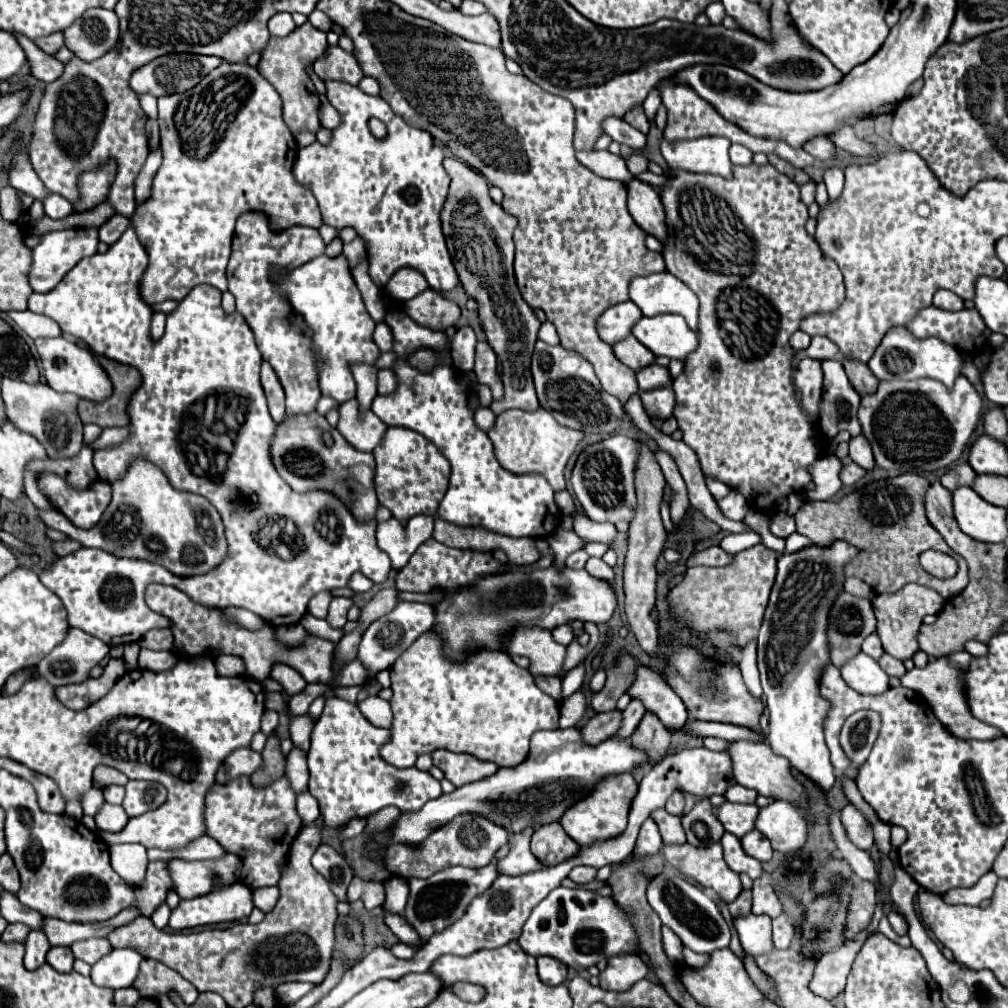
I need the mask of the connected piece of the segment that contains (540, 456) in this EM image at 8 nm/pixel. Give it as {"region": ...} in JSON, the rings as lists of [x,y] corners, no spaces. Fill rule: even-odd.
{"region":[[[538,408],[536,412],[524,412],[524,410],[506,410],[500,416],[496,416],[494,428],[488,432],[496,458],[502,468],[514,472],[514,474],[542,474],[550,482],[554,492],[566,490],[566,478],[564,470],[574,454],[576,446],[582,442],[584,432],[560,426],[550,412],[544,408]]]}

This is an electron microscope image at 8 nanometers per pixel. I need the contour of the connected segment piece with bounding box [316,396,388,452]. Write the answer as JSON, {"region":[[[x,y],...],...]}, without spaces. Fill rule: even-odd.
{"region":[[[322,396],[316,410],[324,414],[333,408],[339,410],[337,429],[354,448],[362,452],[372,452],[376,444],[380,444],[380,440],[384,438],[384,432],[388,430],[388,426],[374,412],[368,410],[364,416],[360,415],[360,406],[356,398],[338,403],[328,396]]]}

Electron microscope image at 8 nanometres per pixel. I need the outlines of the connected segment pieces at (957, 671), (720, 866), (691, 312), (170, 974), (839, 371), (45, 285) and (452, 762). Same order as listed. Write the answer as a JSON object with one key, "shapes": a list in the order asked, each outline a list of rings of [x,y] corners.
{"shapes":[[[[958,652],[958,654],[950,654],[944,658],[936,658],[934,662],[930,662],[926,668],[914,668],[910,672],[906,672],[900,682],[902,686],[918,692],[922,698],[926,698],[926,702],[930,704],[932,712],[936,714],[936,718],[954,734],[954,736],[962,736],[962,738],[972,738],[972,740],[990,740],[996,736],[1002,736],[998,728],[992,728],[988,724],[982,724],[980,720],[976,720],[968,708],[968,696],[966,696],[966,684],[964,684],[964,674],[968,670],[968,664],[972,662],[974,656],[970,656],[968,652]]],[[[690,844],[662,846],[666,862],[678,868],[686,878],[696,880],[702,888],[712,888],[726,904],[736,900],[742,892],[740,876],[728,868],[722,858],[722,846],[712,844],[708,848],[694,848]]],[[[670,272],[634,278],[630,284],[630,300],[644,316],[680,314],[694,332],[698,328],[698,296]]],[[[156,960],[142,962],[134,988],[138,988],[144,998],[156,998],[158,994],[166,994],[168,990],[176,990],[186,1004],[192,1004],[198,998],[198,990],[194,988],[194,984]]],[[[824,360],[822,362],[822,370],[824,370],[824,398],[820,404],[820,428],[824,432],[826,438],[834,438],[840,430],[848,430],[850,436],[854,438],[856,434],[860,436],[860,422],[858,422],[858,406],[860,406],[860,396],[856,394],[856,390],[852,388],[844,366],[840,360]]],[[[72,228],[48,232],[42,236],[42,242],[32,250],[32,272],[30,284],[34,292],[50,292],[64,278],[64,274],[78,264],[84,256],[96,254],[98,248],[98,230],[96,228]]],[[[436,750],[432,754],[432,760],[434,760],[434,766],[438,766],[454,786],[464,786],[474,780],[480,780],[488,774],[494,774],[498,768],[492,762],[476,760],[476,756],[454,754],[448,750]]]]}

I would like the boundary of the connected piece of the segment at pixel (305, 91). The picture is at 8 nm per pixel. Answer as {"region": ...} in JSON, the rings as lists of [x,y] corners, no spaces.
{"region":[[[310,22],[298,26],[292,34],[286,38],[270,38],[268,46],[262,52],[262,58],[258,62],[258,72],[276,88],[276,92],[282,98],[282,116],[286,126],[294,136],[300,132],[312,132],[316,134],[320,130],[320,98],[314,90],[312,78],[306,72],[306,68],[326,50],[326,34],[318,28],[314,28]]]}

